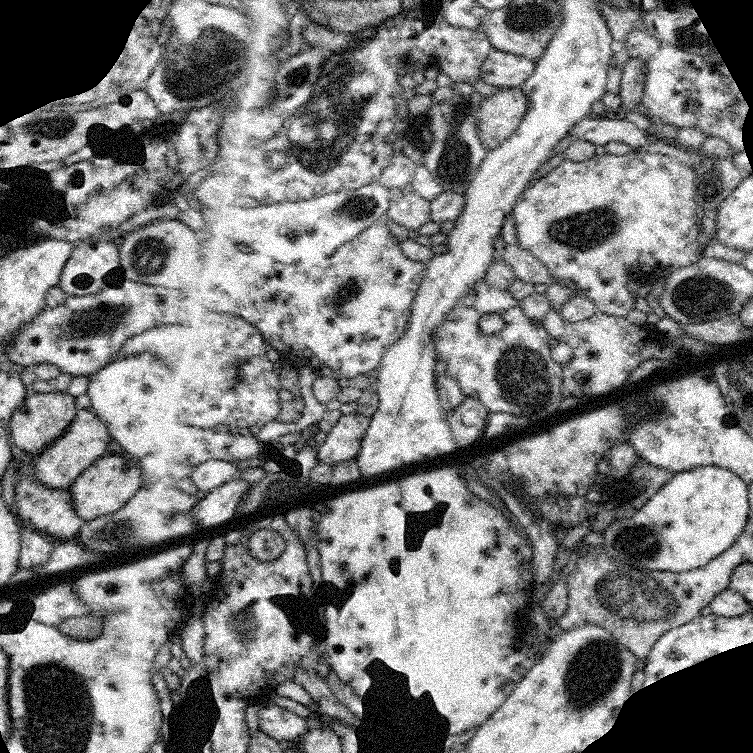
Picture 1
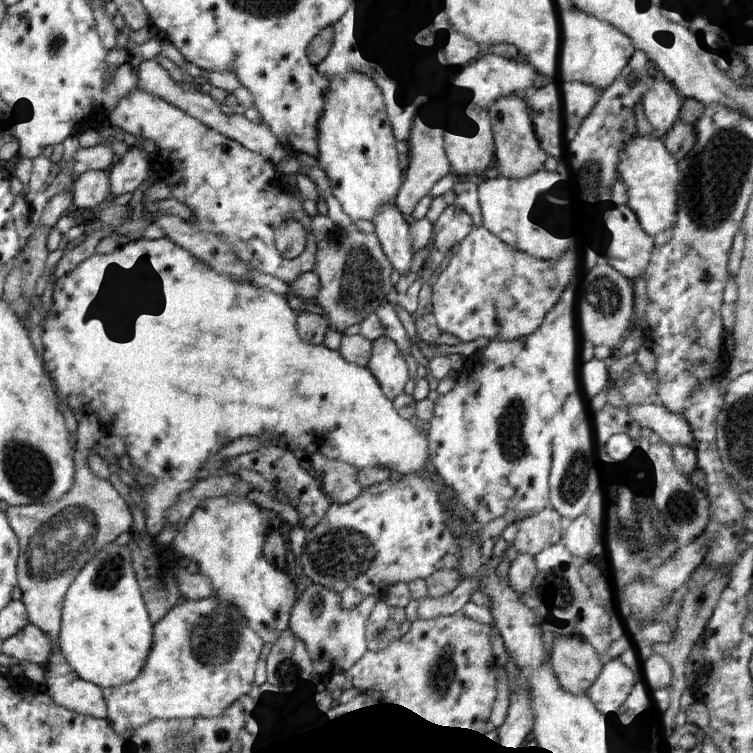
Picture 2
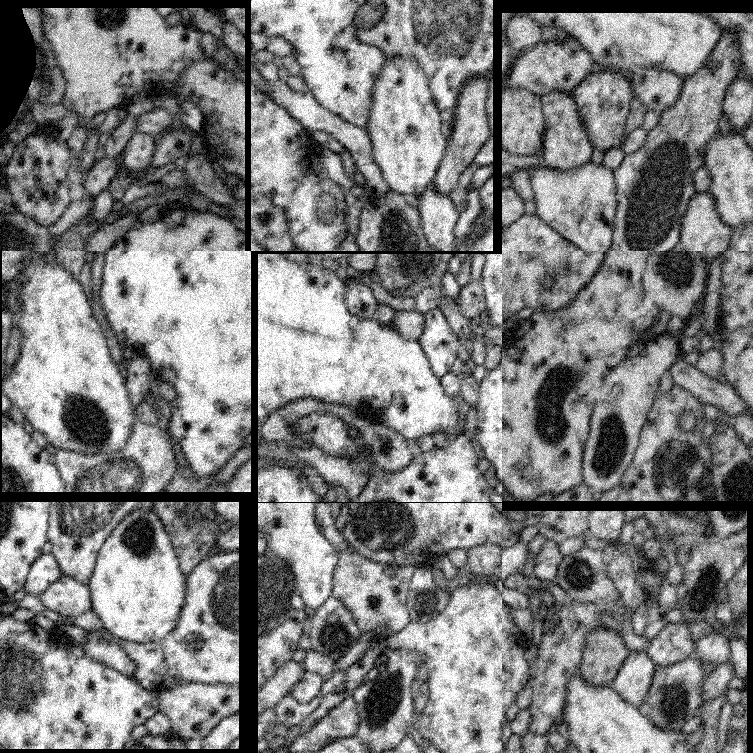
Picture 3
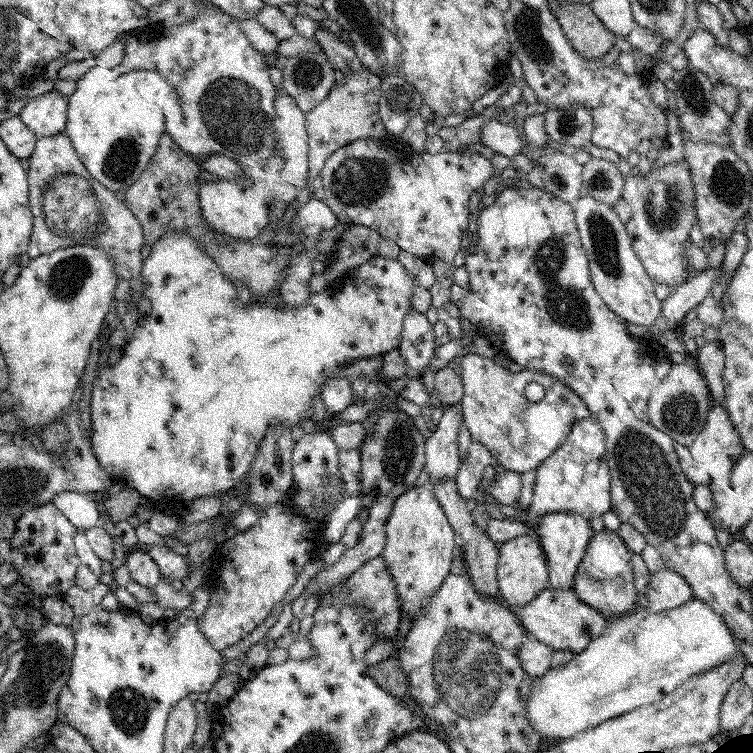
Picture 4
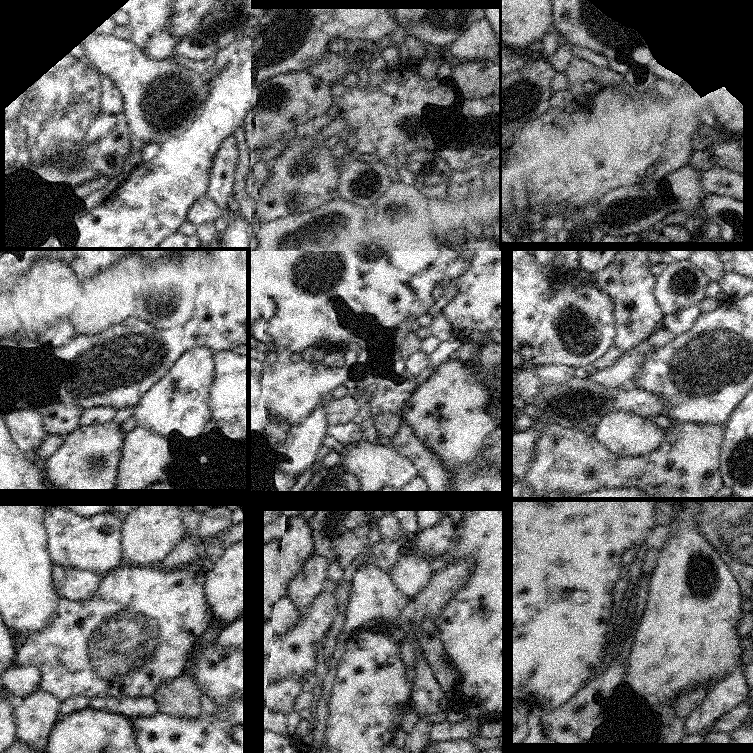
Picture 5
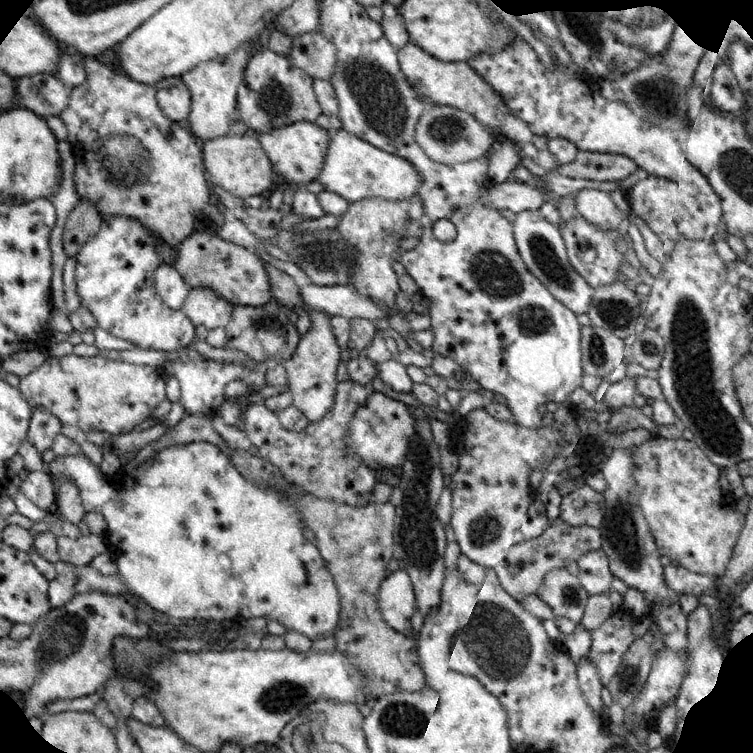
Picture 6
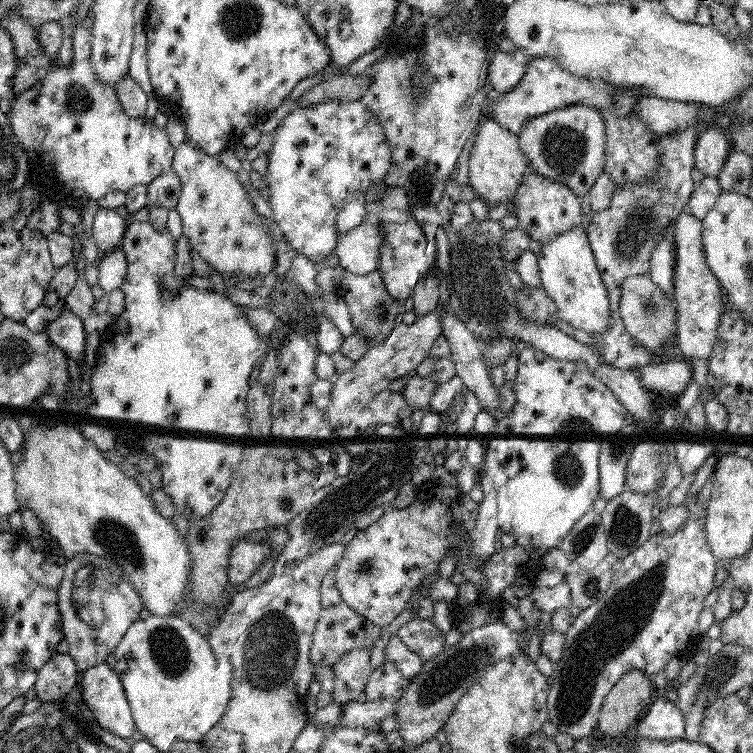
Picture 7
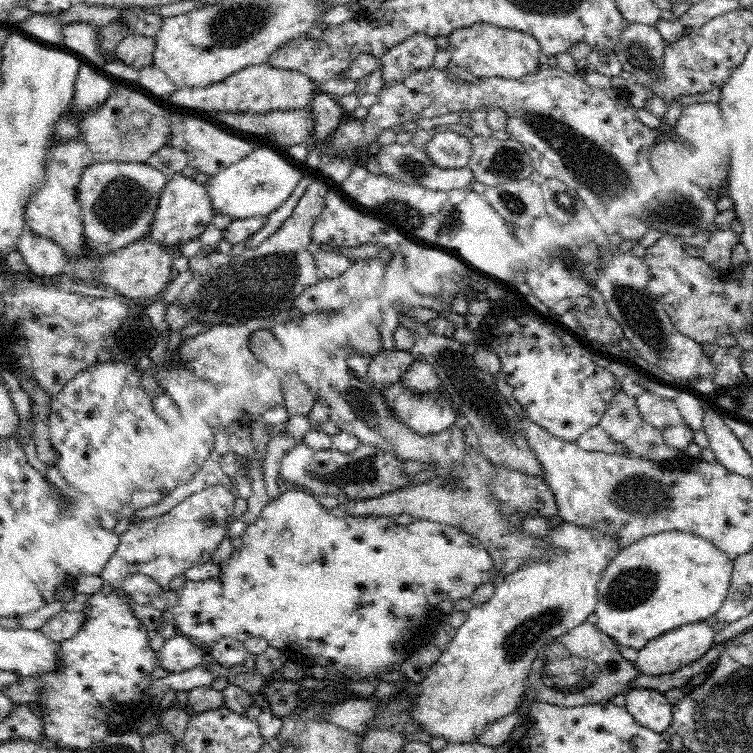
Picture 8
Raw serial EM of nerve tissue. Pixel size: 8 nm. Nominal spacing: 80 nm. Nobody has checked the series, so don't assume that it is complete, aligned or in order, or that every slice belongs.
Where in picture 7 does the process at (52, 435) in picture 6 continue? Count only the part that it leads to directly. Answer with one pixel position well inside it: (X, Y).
(165, 193)

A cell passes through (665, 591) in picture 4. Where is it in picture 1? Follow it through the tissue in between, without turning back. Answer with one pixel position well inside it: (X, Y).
(1, 391)

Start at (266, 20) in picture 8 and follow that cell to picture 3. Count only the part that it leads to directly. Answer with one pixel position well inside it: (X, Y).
(735, 180)

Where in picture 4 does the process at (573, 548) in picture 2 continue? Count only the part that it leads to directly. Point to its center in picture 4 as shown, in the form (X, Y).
(602, 179)

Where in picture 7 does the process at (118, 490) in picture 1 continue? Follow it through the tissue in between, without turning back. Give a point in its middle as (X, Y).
(498, 164)

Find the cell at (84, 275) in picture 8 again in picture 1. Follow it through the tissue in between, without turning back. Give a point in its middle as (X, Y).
(40, 419)

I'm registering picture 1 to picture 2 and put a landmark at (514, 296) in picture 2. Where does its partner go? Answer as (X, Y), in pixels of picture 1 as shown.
(216, 351)

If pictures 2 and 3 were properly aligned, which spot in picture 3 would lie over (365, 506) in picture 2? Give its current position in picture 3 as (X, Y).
(408, 479)

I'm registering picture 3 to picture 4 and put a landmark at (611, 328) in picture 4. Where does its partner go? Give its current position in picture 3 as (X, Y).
(615, 355)

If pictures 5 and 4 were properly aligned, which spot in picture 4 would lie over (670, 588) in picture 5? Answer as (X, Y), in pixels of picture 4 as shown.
(96, 301)

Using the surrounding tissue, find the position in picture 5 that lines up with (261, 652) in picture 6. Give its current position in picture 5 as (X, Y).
(650, 572)

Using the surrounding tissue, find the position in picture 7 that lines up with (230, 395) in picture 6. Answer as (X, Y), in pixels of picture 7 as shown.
(300, 326)

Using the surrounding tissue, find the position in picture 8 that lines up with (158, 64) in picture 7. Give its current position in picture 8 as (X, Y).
(23, 604)

